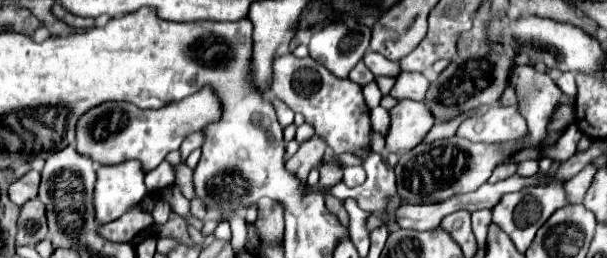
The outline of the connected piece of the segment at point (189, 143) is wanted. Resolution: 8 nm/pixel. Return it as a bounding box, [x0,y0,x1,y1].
[180,133,204,159]

